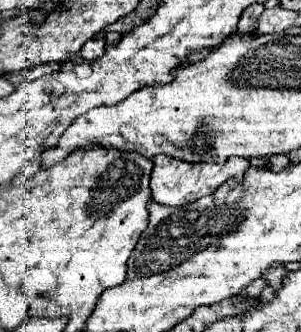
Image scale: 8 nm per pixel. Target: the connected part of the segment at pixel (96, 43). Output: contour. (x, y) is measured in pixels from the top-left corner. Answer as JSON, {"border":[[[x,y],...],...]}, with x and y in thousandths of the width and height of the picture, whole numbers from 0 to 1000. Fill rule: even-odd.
{"border":[[[322,99],[316,111],[302,111],[302,123],[289,123],[276,136],[262,172],[282,178],[282,184],[316,184],[342,160],[349,160],[349,99]]]}

